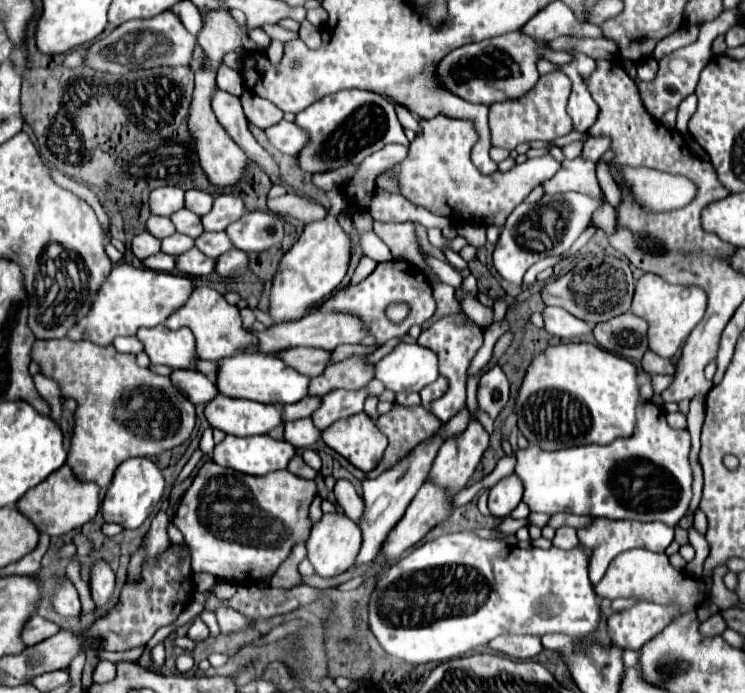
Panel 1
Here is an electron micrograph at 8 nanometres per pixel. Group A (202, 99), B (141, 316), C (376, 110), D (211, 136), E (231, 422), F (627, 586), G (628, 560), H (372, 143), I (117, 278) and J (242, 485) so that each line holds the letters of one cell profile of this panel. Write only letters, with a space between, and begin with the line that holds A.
A D
B I
C H
E
F G
J

